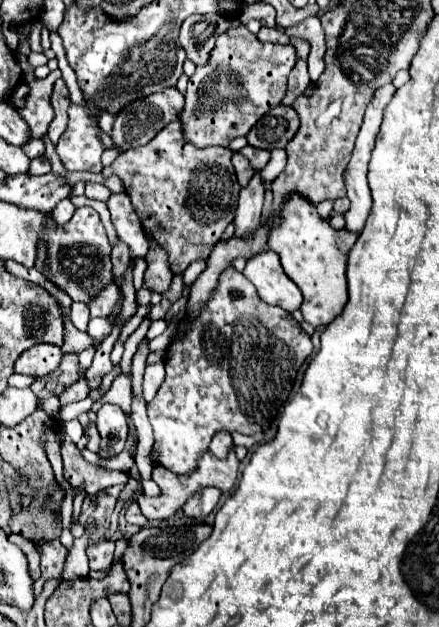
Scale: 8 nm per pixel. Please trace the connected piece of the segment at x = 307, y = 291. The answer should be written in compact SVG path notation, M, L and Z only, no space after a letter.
M289 193L285 197L285 205L281 205L279 211L279 225L269 233L269 249L279 255L283 271L301 289L301 313L313 327L329 325L347 303L345 267L349 249L355 245L357 237L359 233L333 229L329 225L329 217L323 219L315 205L301 197L301 193Z

